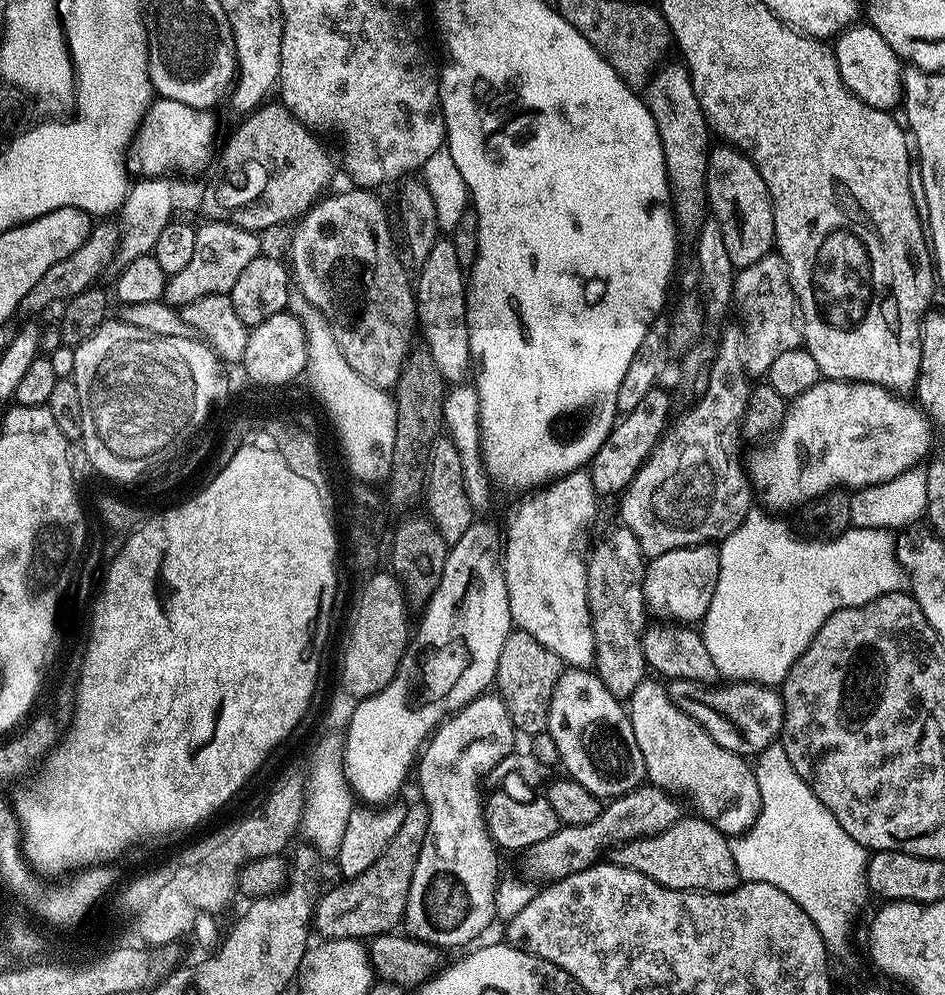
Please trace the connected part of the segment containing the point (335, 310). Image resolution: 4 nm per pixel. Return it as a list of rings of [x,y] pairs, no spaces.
[[[355,186],[349,187],[349,189],[349,192],[340,192],[337,196],[325,195],[323,198],[317,199],[314,206],[308,208],[303,213],[303,216],[298,222],[300,226],[292,238],[290,274],[294,279],[295,285],[297,282],[305,298],[312,303],[309,305],[321,310],[330,317],[332,333],[335,334],[338,346],[342,350],[342,358],[346,358],[346,362],[350,362],[350,370],[354,370],[362,378],[366,378],[366,382],[370,382],[374,386],[385,390],[392,390],[395,389],[398,378],[402,374],[409,352],[413,351],[414,348],[414,344],[412,344],[412,332],[414,336],[414,329],[417,327],[414,284],[411,279],[408,281],[408,272],[404,269],[405,261],[403,259],[400,261],[396,257],[395,250],[392,249],[392,232],[388,229],[388,218],[384,214],[384,208],[380,205],[379,198],[376,197],[377,193],[367,188],[358,188]]]

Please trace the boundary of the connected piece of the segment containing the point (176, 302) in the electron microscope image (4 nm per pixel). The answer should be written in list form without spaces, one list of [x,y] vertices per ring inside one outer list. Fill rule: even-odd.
[[[222,220],[201,223],[196,229],[196,237],[198,246],[194,246],[194,258],[190,258],[186,270],[178,270],[178,274],[170,276],[164,288],[164,303],[171,304],[177,310],[190,302],[198,302],[198,298],[206,298],[206,294],[229,295],[234,282],[238,282],[238,274],[242,274],[246,265],[254,262],[254,258],[262,252],[261,237],[257,233],[225,224]]]

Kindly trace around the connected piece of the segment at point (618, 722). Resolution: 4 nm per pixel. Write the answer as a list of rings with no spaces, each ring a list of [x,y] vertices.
[[[573,667],[561,671],[550,698],[546,730],[558,746],[560,764],[568,771],[565,773],[586,786],[590,794],[615,798],[645,783],[642,750],[638,750],[627,707],[606,690],[595,671]]]

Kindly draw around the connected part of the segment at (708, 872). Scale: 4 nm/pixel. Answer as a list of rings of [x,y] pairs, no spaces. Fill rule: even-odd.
[[[696,814],[691,815],[685,815],[676,820],[674,826],[670,826],[658,834],[620,845],[614,852],[615,863],[623,864],[625,868],[638,870],[662,886],[683,892],[729,892],[740,887],[742,881],[738,874],[738,866],[734,866],[734,854],[729,837],[725,836],[723,832],[719,832],[710,821]]]

